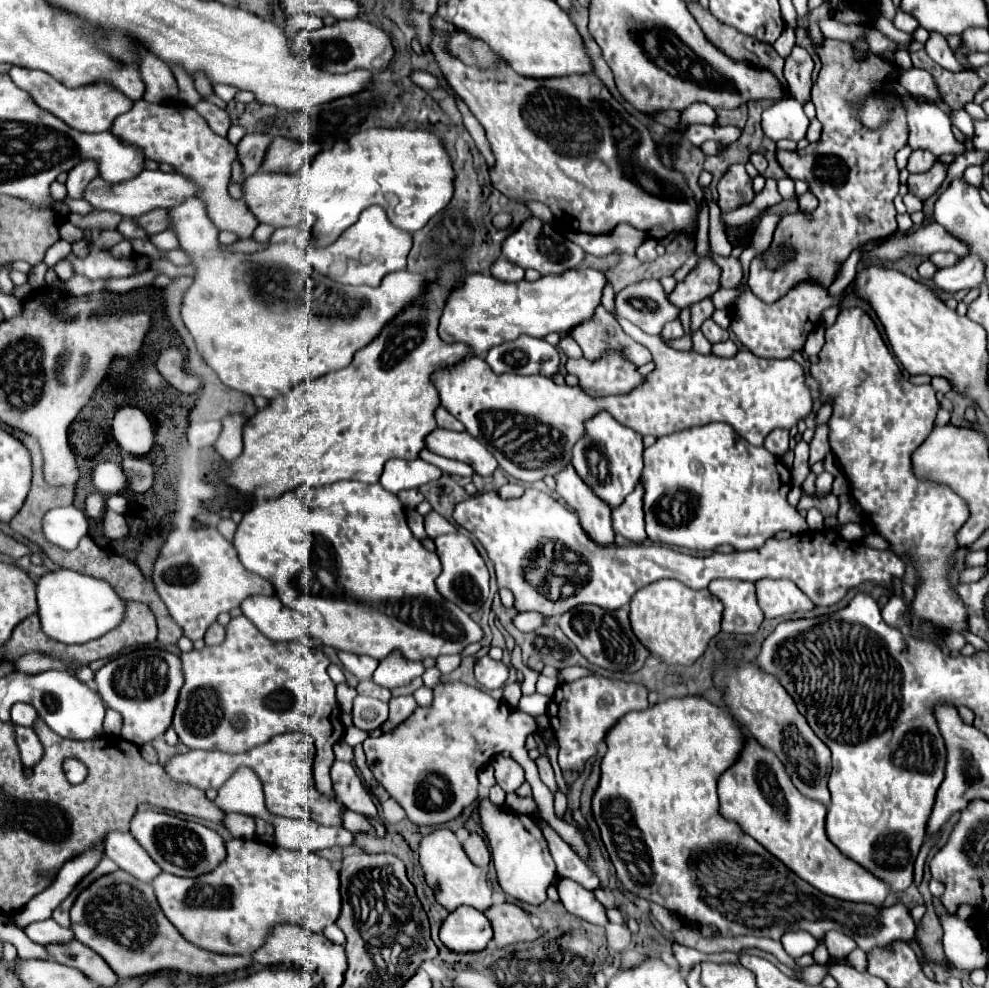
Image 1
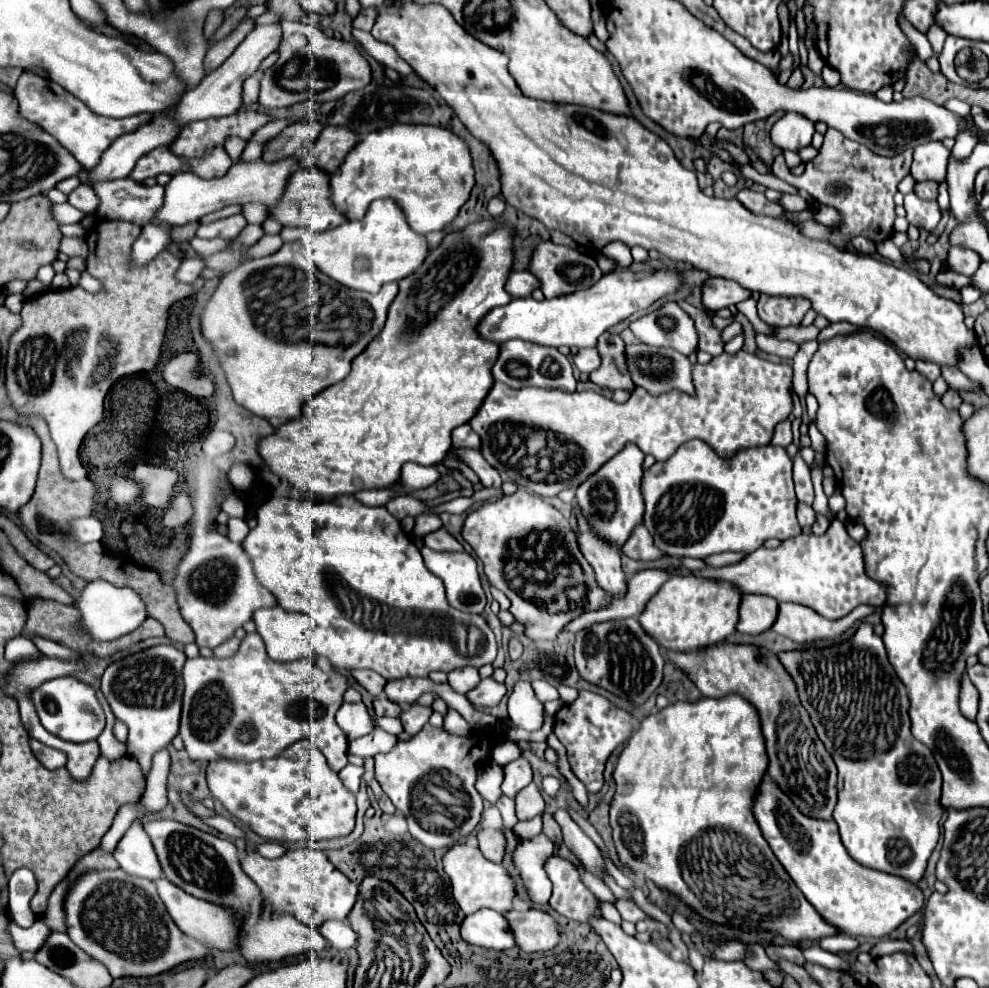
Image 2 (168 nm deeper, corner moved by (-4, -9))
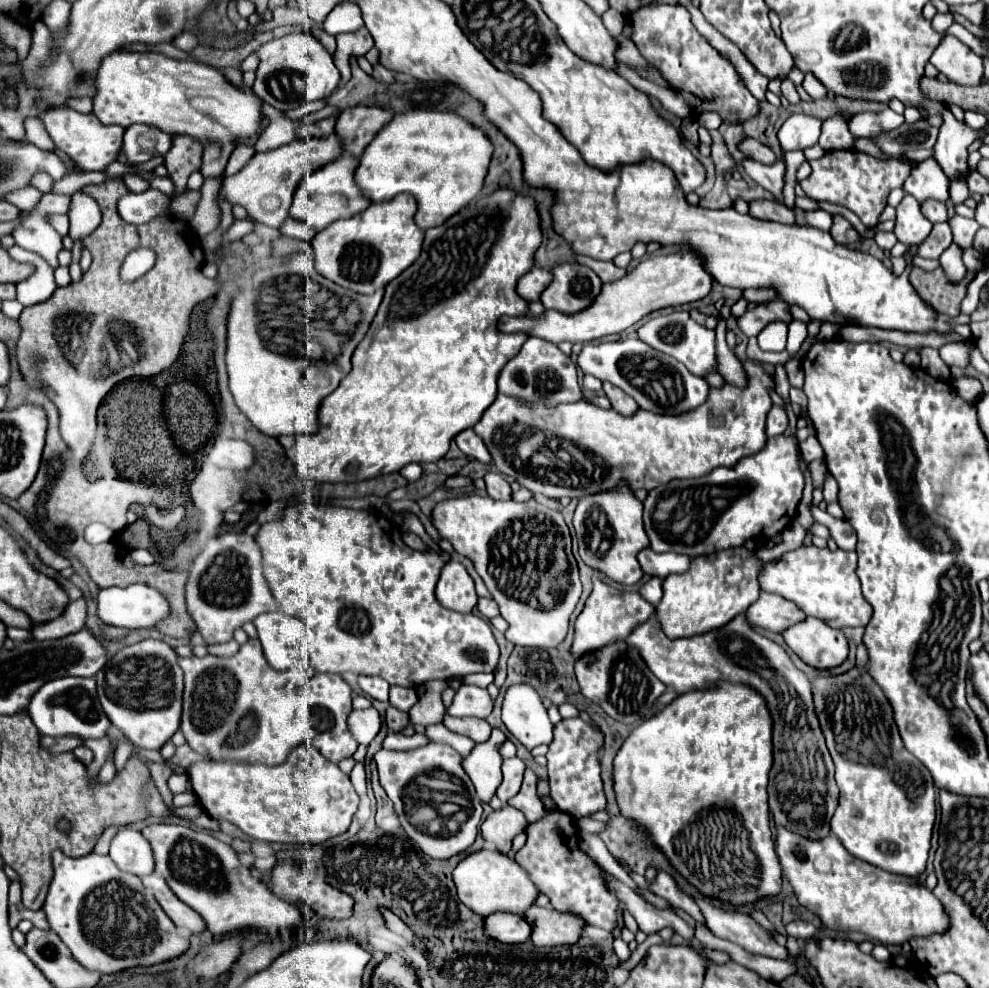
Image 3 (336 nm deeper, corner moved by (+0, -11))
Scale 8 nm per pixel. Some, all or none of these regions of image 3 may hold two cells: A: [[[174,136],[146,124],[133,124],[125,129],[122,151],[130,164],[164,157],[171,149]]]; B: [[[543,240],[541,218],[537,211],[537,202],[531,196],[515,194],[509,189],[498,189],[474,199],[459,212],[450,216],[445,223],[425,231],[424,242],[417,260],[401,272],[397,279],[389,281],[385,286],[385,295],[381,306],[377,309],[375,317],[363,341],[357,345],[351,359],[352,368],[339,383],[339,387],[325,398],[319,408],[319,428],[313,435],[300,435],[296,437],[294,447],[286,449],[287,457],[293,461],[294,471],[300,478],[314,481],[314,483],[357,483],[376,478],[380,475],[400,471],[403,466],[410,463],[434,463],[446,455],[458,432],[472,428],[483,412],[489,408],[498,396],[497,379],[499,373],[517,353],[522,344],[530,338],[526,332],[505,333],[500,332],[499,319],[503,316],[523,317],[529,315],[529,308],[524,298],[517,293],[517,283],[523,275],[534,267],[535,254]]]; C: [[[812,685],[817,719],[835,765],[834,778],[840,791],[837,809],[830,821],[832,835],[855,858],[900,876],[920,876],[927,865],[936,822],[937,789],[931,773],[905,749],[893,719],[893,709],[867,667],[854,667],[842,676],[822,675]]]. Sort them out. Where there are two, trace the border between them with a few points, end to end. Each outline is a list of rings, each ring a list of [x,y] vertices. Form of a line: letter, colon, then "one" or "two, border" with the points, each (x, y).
A: one
B: one
C: one

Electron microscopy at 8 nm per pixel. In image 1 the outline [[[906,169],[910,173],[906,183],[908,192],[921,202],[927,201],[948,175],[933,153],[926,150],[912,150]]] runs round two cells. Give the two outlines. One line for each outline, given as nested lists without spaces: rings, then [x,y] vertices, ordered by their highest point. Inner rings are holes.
[[[912,150],[906,169],[910,174],[925,173],[933,168],[936,162],[937,158],[933,153],[926,150]]]
[[[936,162],[928,172],[909,174],[906,183],[908,192],[925,202],[941,187],[947,175],[946,170]]]

